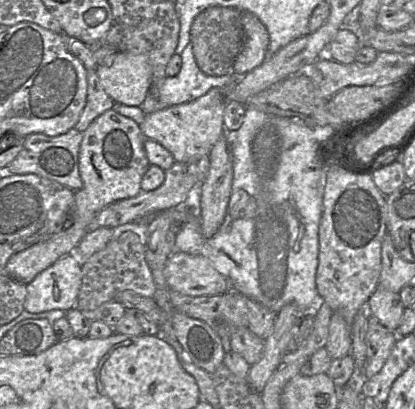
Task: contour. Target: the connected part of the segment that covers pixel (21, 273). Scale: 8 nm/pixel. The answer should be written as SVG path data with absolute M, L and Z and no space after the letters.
M113 109L97 117L83 132L78 155L79 175L83 187L74 191L74 203L62 229L47 239L13 254L6 264L6 275L22 284L29 284L58 259L76 251L78 244L88 233L88 226L102 209L117 201L137 196L141 192L142 178L150 166L144 151L144 140L139 125Z

